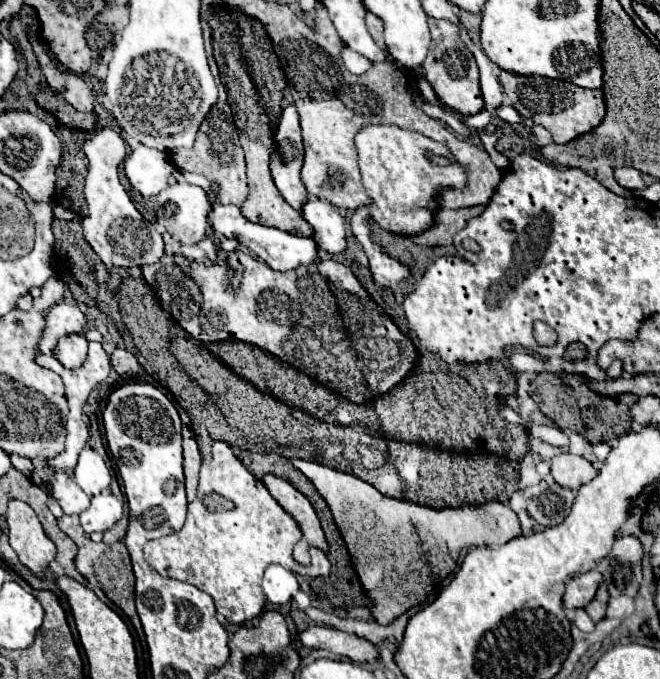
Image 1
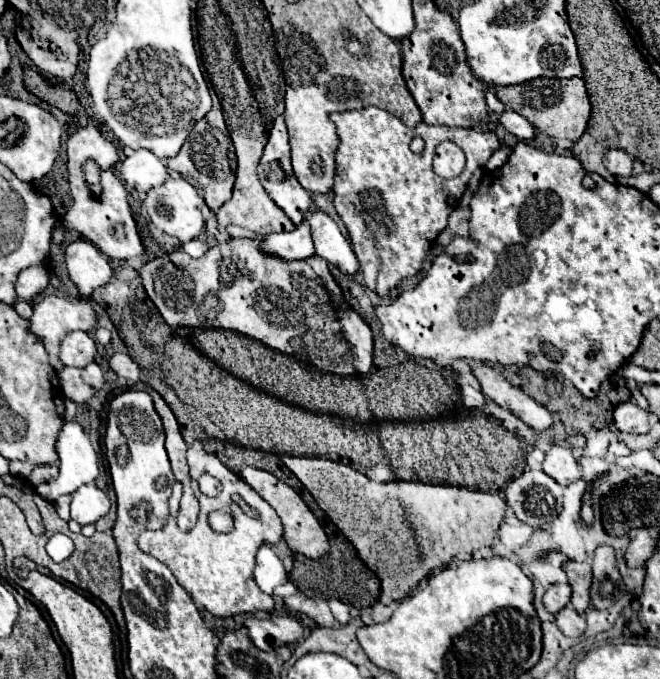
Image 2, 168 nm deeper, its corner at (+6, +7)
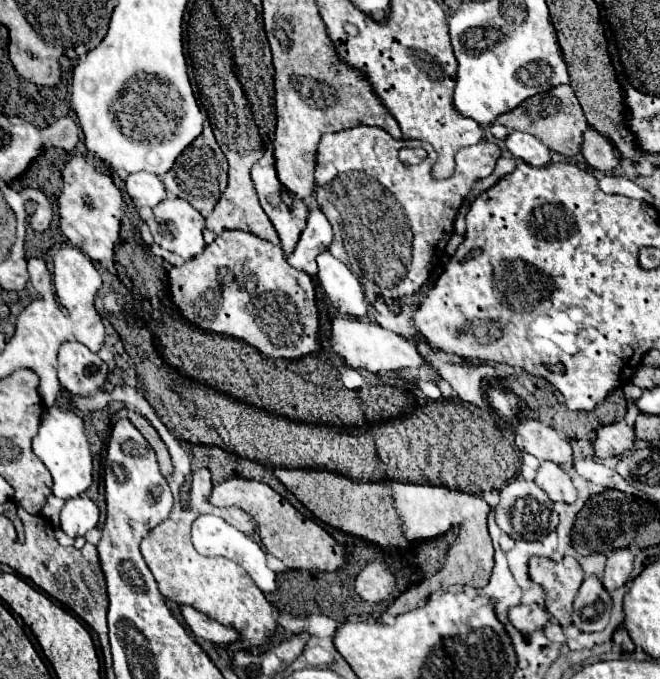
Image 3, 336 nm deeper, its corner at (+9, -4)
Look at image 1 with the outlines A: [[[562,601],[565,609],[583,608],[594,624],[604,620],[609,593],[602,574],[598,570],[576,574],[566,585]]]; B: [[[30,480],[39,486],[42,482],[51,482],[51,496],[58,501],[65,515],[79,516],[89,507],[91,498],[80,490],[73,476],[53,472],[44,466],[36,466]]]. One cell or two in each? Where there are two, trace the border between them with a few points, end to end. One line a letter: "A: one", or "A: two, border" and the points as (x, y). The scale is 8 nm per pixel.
A: two, border (603, 582), (596, 588), (592, 598), (583, 608)
B: one

